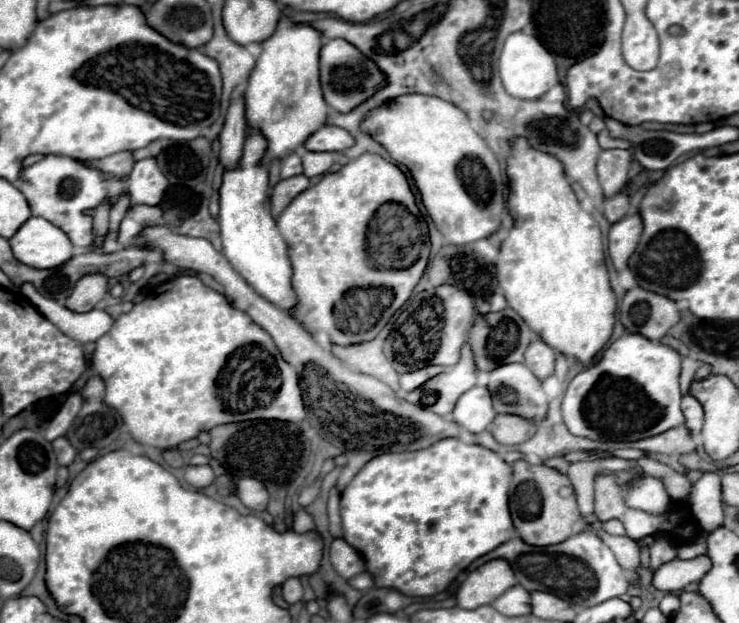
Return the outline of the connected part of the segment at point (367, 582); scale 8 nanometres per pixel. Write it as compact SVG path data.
M361 573L361 575L355 575L353 579L349 579L349 583L355 589L369 589L369 587L373 587L373 577L369 573Z

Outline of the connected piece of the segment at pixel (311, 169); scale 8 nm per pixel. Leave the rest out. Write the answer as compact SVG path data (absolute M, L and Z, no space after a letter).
M303 151L301 153L303 159L303 173L307 177L317 177L317 175L325 175L329 171L329 167L333 165L333 155L331 153L313 153L313 151Z

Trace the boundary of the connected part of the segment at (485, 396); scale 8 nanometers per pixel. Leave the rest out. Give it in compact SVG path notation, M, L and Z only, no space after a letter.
M477 371L477 383L461 395L453 409L453 421L457 421L467 431L479 433L480 438L494 438L490 431L491 421L495 419L491 395L489 395L489 373Z

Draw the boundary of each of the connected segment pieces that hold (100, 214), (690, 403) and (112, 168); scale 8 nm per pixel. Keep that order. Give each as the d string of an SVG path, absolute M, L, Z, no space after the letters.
M105 199L97 209L89 211L89 215L93 217L93 233L97 237L95 245L101 245L105 233L109 231L109 209L111 209L111 199Z
M685 395L683 401L681 401L681 411L685 415L685 427L691 435L697 435L701 431L701 425L703 425L703 411L701 411L701 405L691 397L691 395Z
M121 151L121 153L113 153L105 159L97 159L97 161L91 161L97 169L101 169L103 173L109 173L121 181L125 181L129 177L129 173L133 171L133 165L135 165L135 159L133 159L133 153L131 151Z

